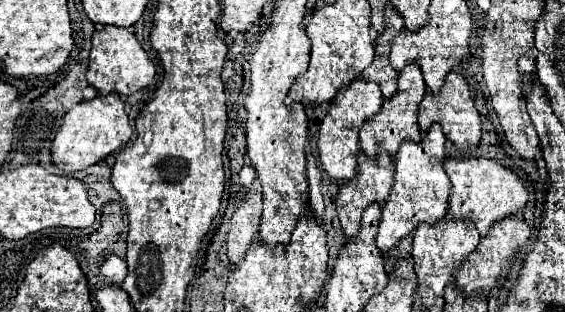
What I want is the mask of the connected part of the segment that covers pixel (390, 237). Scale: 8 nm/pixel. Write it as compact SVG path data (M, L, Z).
M436 123L428 133L424 133L420 143L414 141L404 141L400 145L400 151L396 155L396 175L394 175L394 187L390 193L388 203L382 207L382 219L378 225L378 235L376 235L376 245L382 253L388 253L394 249L402 237L414 233L414 229L420 223L436 225L438 221L444 219L448 211L448 195L450 195L450 181L444 171L444 143L446 137Z

